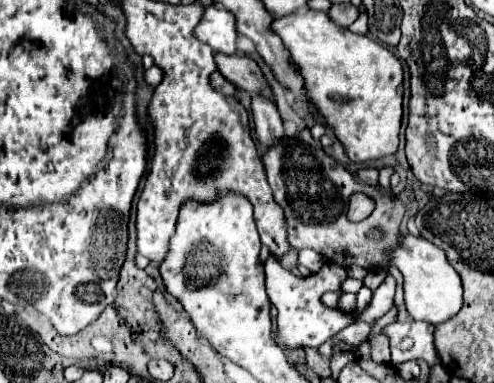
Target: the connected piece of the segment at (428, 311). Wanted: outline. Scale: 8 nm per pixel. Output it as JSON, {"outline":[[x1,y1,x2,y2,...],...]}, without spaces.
{"outline":[[408,235,390,253,390,263,394,263,404,275,404,301,408,313,416,321,426,321,430,325,440,325,450,321,462,309,462,283,456,269,448,263,442,249,432,245,422,237]]}

